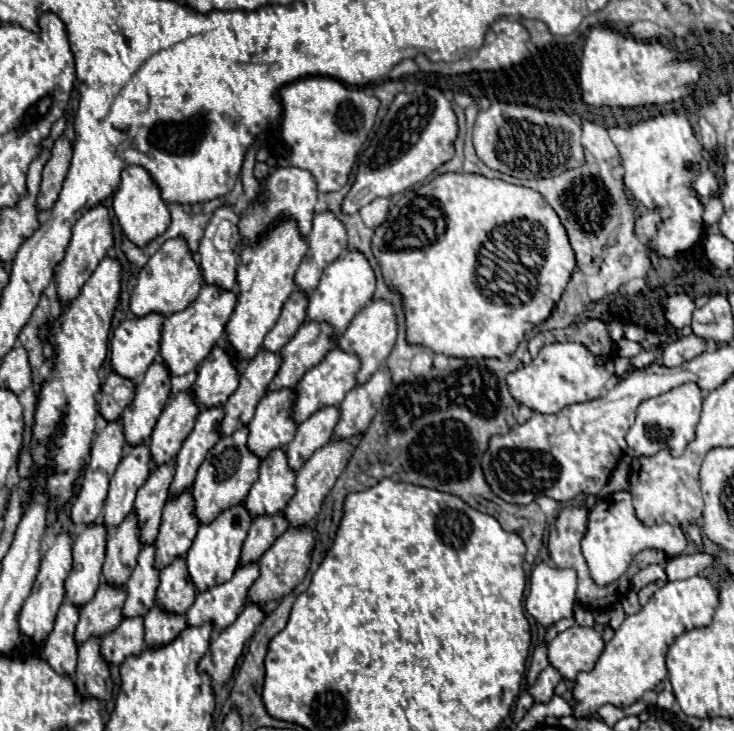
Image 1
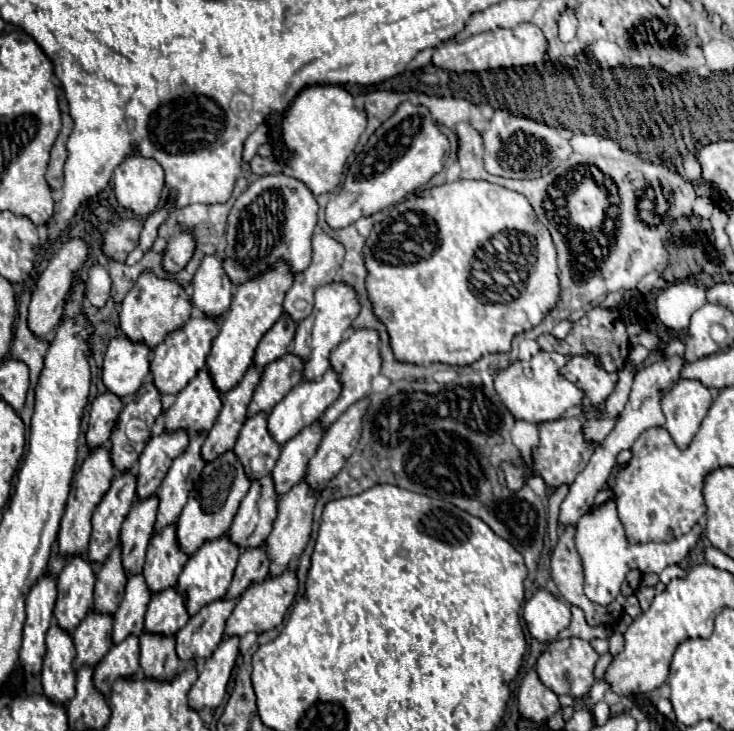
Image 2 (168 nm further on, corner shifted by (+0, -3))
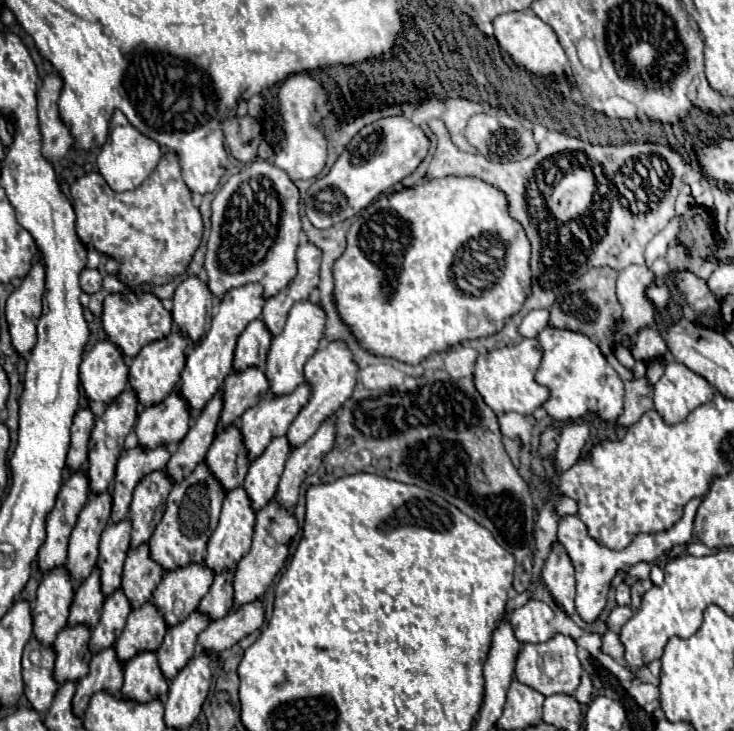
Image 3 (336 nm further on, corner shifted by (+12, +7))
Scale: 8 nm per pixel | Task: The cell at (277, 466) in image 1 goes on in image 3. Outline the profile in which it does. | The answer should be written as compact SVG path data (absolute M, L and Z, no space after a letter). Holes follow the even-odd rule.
M234 488L232 492L226 494L224 504L222 504L222 514L220 514L220 522L218 528L214 530L214 534L210 536L208 542L208 552L204 556L204 564L208 564L208 568L214 574L220 572L228 572L228 568L236 568L236 564L240 562L242 556L248 554L248 548L252 544L252 530L254 530L254 510L250 506L250 500L244 492L244 488Z

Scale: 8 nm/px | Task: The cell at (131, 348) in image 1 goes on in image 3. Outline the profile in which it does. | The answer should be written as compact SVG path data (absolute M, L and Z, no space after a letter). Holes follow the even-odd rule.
M98 342L80 364L80 382L88 402L112 402L128 384L122 352L110 342Z

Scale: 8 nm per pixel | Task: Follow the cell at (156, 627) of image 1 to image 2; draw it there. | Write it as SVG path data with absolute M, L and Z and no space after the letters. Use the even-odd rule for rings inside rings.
M150 632L140 634L140 666L148 678L174 678L182 666L176 654L176 638Z

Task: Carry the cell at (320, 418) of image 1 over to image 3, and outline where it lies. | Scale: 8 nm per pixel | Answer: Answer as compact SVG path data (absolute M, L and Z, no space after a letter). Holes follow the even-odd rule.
M282 436L272 440L270 446L256 460L250 462L242 488L246 490L254 512L260 512L260 508L264 508L274 498L288 454L290 446L288 440Z

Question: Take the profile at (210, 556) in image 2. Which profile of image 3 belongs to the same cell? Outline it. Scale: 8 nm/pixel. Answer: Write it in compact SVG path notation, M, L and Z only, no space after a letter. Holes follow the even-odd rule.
M188 564L166 572L152 594L152 604L164 612L168 628L186 620L208 594L214 574L204 564Z

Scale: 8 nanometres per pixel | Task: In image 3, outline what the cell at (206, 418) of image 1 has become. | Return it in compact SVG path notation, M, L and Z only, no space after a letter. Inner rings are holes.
M164 470L148 474L136 486L128 514L132 522L132 540L130 540L132 550L142 544L148 544L156 524L162 520L170 490L172 482Z

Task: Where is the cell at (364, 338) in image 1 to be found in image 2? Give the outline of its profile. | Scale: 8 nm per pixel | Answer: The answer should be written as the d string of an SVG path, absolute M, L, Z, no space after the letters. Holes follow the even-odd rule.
M358 328L352 330L352 334L348 334L348 338L344 338L336 350L330 354L330 364L332 368L340 374L340 382L342 382L342 394L340 398L322 414L320 422L324 428L328 428L350 404L358 402L360 398L370 394L372 388L372 378L380 374L380 366L382 366L382 358L380 358L380 336L376 330L372 328Z

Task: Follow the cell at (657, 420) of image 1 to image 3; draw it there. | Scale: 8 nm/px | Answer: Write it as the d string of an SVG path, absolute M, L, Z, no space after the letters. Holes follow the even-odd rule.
M680 362L666 366L664 376L654 386L654 408L668 424L684 420L694 408L706 404L716 394L702 376Z

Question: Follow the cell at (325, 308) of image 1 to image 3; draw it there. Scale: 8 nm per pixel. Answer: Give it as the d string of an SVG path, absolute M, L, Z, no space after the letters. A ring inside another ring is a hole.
M298 302L290 308L286 326L280 336L272 340L266 360L266 376L268 376L268 390L272 396L284 396L294 392L304 382L304 364L316 352L324 334L324 310L312 302Z

